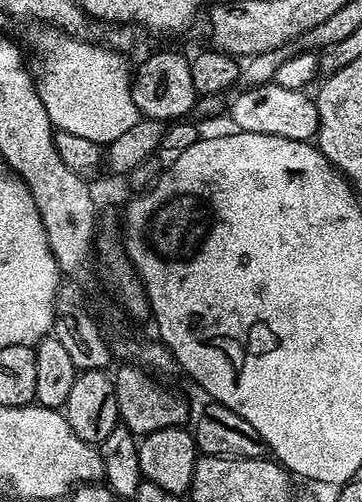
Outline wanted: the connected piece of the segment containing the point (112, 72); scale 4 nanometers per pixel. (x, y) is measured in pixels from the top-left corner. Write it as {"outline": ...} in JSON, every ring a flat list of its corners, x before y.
{"outline":[[46,24,31,34,31,46,39,57,39,66,44,70,43,79,38,79,39,95,49,112,49,120,55,130,73,132,73,136,85,136,100,144,108,144,124,135,141,115,133,104,131,95,132,67,127,67,124,55,106,45,64,34]]}

